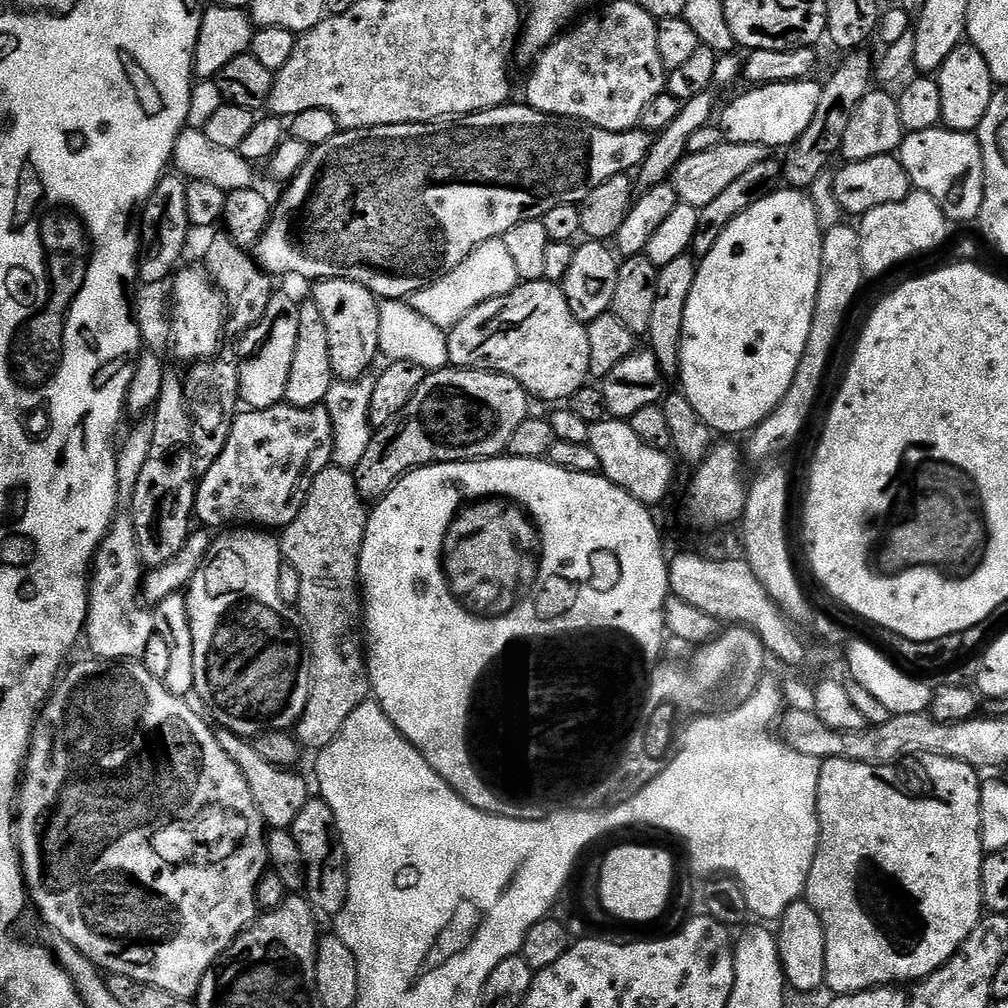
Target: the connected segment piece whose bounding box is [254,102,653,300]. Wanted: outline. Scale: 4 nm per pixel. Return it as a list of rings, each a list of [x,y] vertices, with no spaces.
[[[509,102],[500,108],[487,108],[484,112],[475,112],[469,116],[457,116],[431,124],[391,124],[390,126],[378,126],[377,128],[353,128],[351,130],[337,131],[330,142],[319,144],[311,149],[308,161],[290,183],[283,190],[284,197],[280,204],[275,205],[272,220],[262,238],[256,243],[254,259],[265,273],[276,276],[301,276],[304,280],[315,282],[318,280],[349,280],[366,286],[366,290],[373,292],[377,298],[384,300],[398,300],[407,298],[413,292],[428,287],[433,280],[437,279],[436,272],[436,232],[444,243],[445,269],[458,266],[472,253],[475,248],[482,246],[487,240],[499,240],[506,235],[511,228],[518,226],[518,222],[527,220],[539,220],[554,206],[563,204],[581,205],[595,188],[602,186],[602,182],[615,176],[622,176],[639,169],[641,162],[646,158],[650,150],[653,137],[643,130],[630,132],[611,132],[596,128],[593,124],[573,122],[558,116],[548,116],[528,107],[527,103]]]

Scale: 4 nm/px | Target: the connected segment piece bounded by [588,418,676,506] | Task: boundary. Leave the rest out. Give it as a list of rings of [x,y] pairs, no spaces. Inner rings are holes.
[[[615,418],[600,420],[592,425],[588,444],[594,454],[598,454],[602,475],[626,490],[635,500],[655,506],[659,500],[667,498],[668,491],[672,488],[672,479],[676,476],[676,468],[672,465],[673,457],[668,452],[646,446],[646,442],[634,434],[631,423]]]

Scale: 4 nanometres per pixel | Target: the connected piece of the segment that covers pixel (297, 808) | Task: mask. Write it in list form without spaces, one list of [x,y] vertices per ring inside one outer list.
[[[217,727],[215,733],[218,746],[222,746],[222,750],[226,750],[226,754],[230,754],[230,762],[234,762],[234,766],[238,766],[238,770],[242,770],[242,778],[246,778],[246,786],[250,786],[250,794],[254,794],[254,806],[258,806],[261,820],[269,829],[291,829],[294,818],[298,818],[298,814],[302,814],[302,806],[306,806],[310,799],[308,784],[299,776],[299,771],[279,768],[266,762],[266,758],[262,758],[262,754],[258,754],[255,743],[249,742],[243,736],[235,736],[228,728]]]

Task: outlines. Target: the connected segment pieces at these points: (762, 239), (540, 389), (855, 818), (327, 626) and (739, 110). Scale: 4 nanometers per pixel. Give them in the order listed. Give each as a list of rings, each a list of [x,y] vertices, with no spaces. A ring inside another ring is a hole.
[[[781,190],[770,194],[766,198],[762,198],[762,202],[754,202],[742,214],[738,214],[738,218],[734,218],[734,222],[730,222],[730,226],[726,226],[726,230],[722,230],[722,238],[718,238],[718,242],[714,242],[714,250],[710,250],[710,254],[706,254],[699,261],[696,277],[694,278],[694,290],[690,290],[690,298],[686,302],[686,314],[682,322],[682,346],[680,347],[680,374],[678,377],[679,387],[682,389],[684,396],[690,398],[690,403],[694,405],[694,410],[698,410],[698,415],[711,426],[713,433],[727,434],[729,437],[739,437],[739,432],[743,434],[751,433],[769,416],[774,409],[782,402],[782,398],[790,390],[790,386],[794,382],[794,374],[798,370],[798,362],[802,362],[802,350],[806,350],[806,338],[810,338],[810,326],[814,322],[814,306],[816,305],[816,295],[818,294],[818,282],[820,281],[820,271],[822,270],[822,246],[824,245],[824,232],[818,222],[818,214],[814,214],[814,202],[811,195],[804,190]]]
[[[546,279],[521,282],[510,294],[482,302],[447,337],[451,367],[509,376],[535,399],[566,402],[590,380],[590,338],[585,321],[574,318],[563,287]]]
[[[921,756],[919,758],[909,759],[907,762],[901,762],[895,766],[890,764],[863,764],[862,762],[850,762],[849,760],[825,760],[820,766],[820,777],[818,778],[818,798],[816,805],[818,806],[818,822],[820,823],[820,841],[818,842],[818,850],[814,858],[814,866],[810,866],[810,874],[808,875],[808,884],[804,887],[804,896],[810,906],[814,906],[814,910],[818,910],[818,918],[822,918],[822,926],[826,930],[826,978],[824,979],[827,991],[838,996],[848,996],[851,992],[864,992],[868,988],[883,988],[885,986],[904,986],[907,980],[911,982],[919,982],[924,980],[930,974],[934,974],[934,970],[938,970],[947,962],[958,950],[958,946],[962,946],[962,942],[966,942],[966,938],[970,934],[970,930],[974,930],[974,926],[978,926],[978,922],[985,915],[986,909],[984,899],[982,898],[982,862],[986,855],[984,844],[980,841],[980,785],[982,776],[977,769],[970,767],[966,762],[955,760],[954,758],[942,758],[941,756]]]
[[[329,466],[314,478],[298,518],[294,518],[294,522],[290,522],[278,536],[281,557],[298,570],[298,579],[302,582],[298,611],[306,629],[306,647],[312,662],[312,693],[294,729],[295,738],[304,750],[330,746],[330,742],[338,738],[346,718],[350,718],[350,714],[354,714],[354,710],[358,710],[358,706],[366,703],[370,696],[360,587],[360,555],[369,515],[366,502],[358,492],[355,475],[347,468]]]
[[[816,78],[796,80],[793,84],[761,84],[747,90],[749,92],[742,93],[725,108],[723,105],[718,116],[720,129],[731,143],[754,142],[764,144],[770,150],[783,149],[794,143],[810,126],[814,110],[818,110],[818,98],[822,98],[822,84]]]

